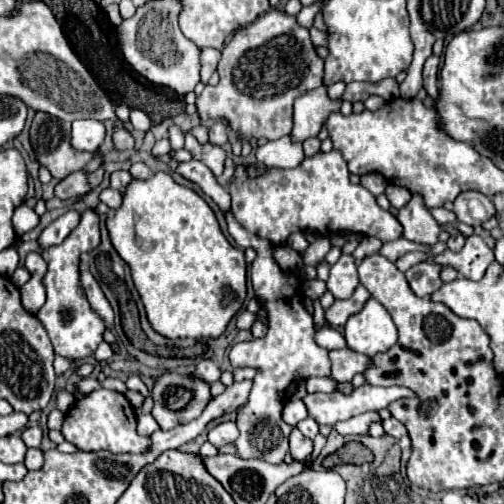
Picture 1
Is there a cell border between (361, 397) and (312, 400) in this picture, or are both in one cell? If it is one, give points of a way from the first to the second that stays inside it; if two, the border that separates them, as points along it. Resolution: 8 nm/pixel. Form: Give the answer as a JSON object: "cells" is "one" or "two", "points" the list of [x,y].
{"cells":"one","points":[[334,407]]}

